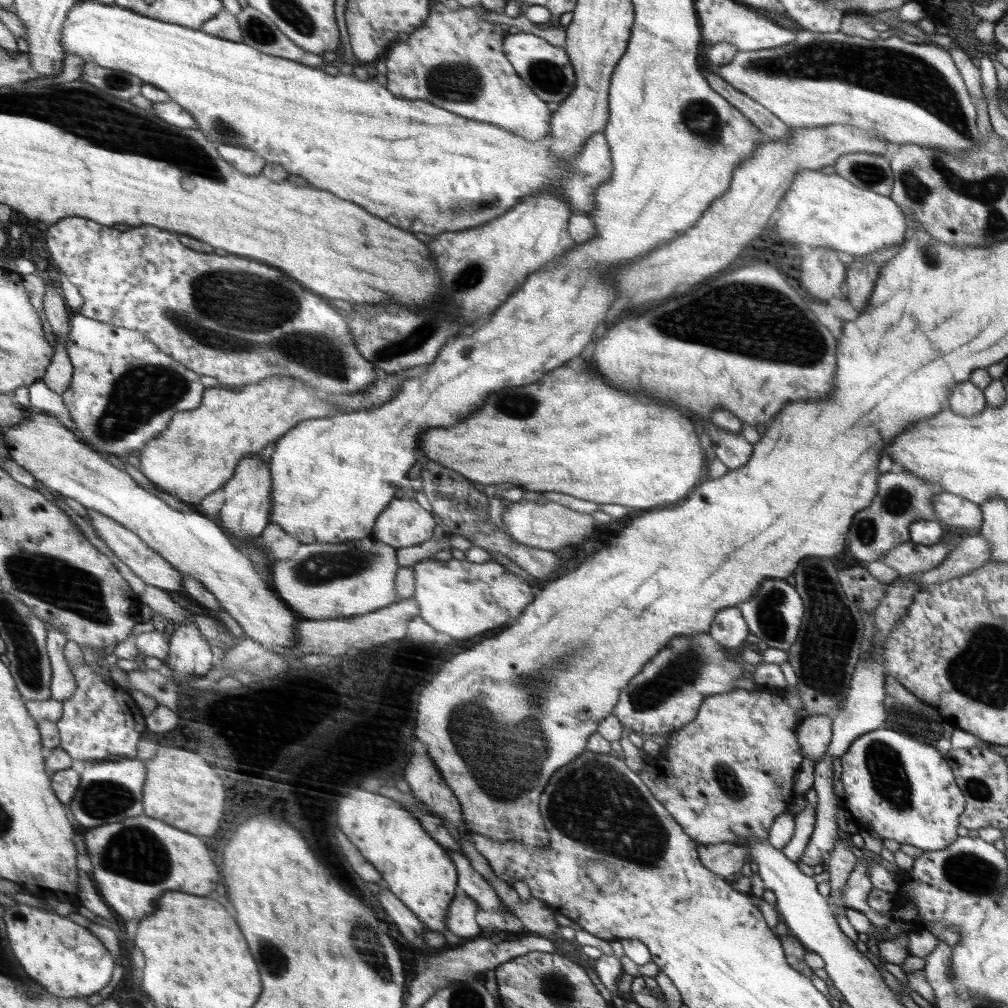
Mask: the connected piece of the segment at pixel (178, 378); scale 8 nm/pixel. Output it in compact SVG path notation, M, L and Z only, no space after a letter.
M82 312L75 313L71 323L72 330L66 344L76 370L72 387L63 395L73 414L78 435L98 452L106 456L140 454L151 440L170 426L174 416L202 406L207 391L202 384L202 375L164 352L142 332L96 320Z

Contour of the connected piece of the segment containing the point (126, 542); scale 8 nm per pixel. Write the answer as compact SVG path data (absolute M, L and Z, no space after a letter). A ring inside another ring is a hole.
M97 509L87 510L90 520L100 538L102 538L102 540L104 540L104 542L113 550L115 555L120 558L124 564L128 564L140 578L143 578L150 584L158 586L158 588L163 588L170 592L186 589L183 572L179 572L178 569L174 568L174 564L170 564L162 554L158 554L158 551L146 543L140 535L133 532L132 529L126 528L124 524L118 523L118 520L114 520L110 518L110 516L104 515L104 513Z

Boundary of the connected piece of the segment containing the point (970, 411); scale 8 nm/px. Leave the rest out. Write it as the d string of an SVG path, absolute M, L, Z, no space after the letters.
M969 380L954 384L950 394L948 398L950 408L962 416L978 414L987 406L983 390L974 386Z

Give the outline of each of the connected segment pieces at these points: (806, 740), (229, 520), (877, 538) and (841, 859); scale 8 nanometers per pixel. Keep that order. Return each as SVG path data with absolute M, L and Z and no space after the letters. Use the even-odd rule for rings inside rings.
M810 715L802 721L798 742L803 756L815 764L823 759L833 735L833 719L826 715Z
M260 454L242 459L233 475L222 487L224 493L224 506L220 508L217 516L222 528L238 540L258 538L270 523L272 512L273 479L269 465L262 461Z
M906 472L882 473L877 485L878 494L874 497L873 503L857 514L849 529L848 546L860 563L878 561L880 557L884 557L884 552L910 542L910 524L920 520L936 521L934 496L944 492L937 482L930 482Z
M837 838L828 862L830 873L830 902L835 914L845 912L847 904L843 895L850 873L857 865L859 858L855 857L844 840Z

